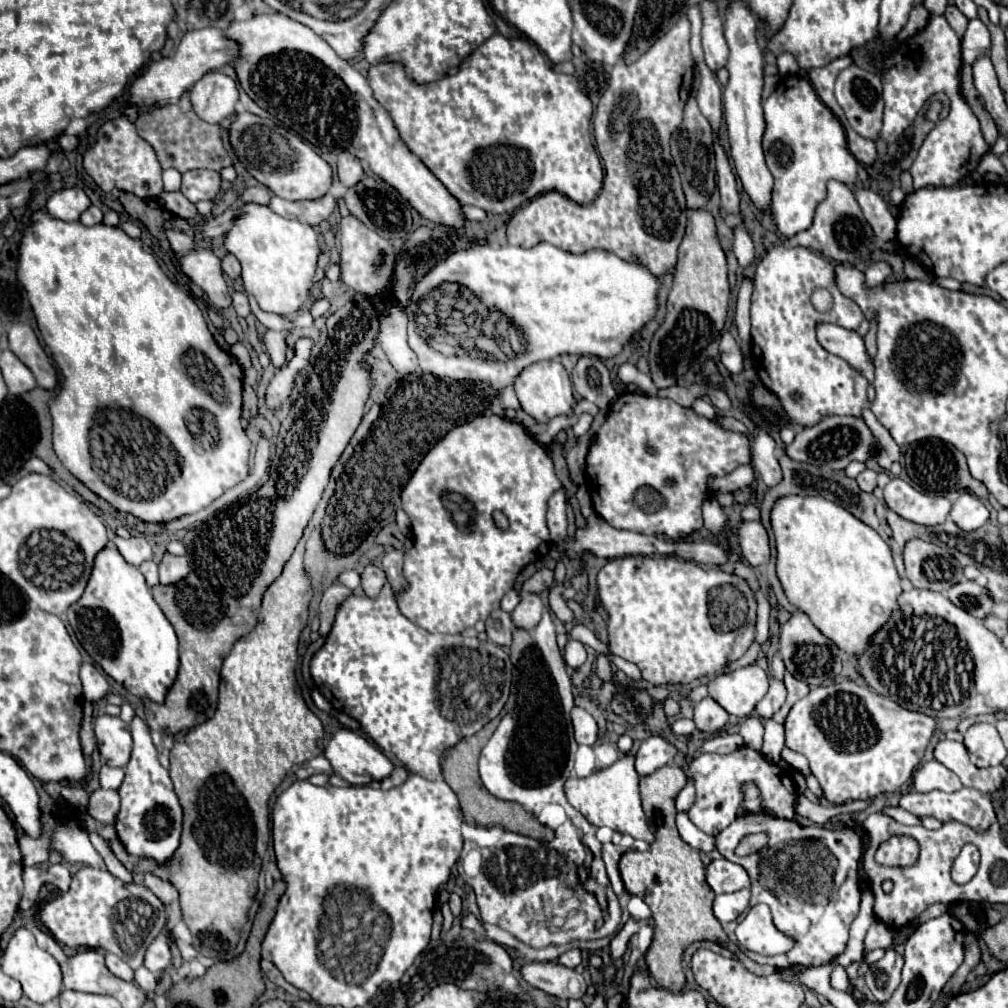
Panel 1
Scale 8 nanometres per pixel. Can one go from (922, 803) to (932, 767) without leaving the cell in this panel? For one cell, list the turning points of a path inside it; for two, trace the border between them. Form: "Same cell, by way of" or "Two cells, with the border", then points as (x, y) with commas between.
Two cells, with the border (910, 789), (920, 793), (929, 793), (933, 790), (951, 793), (964, 787)

